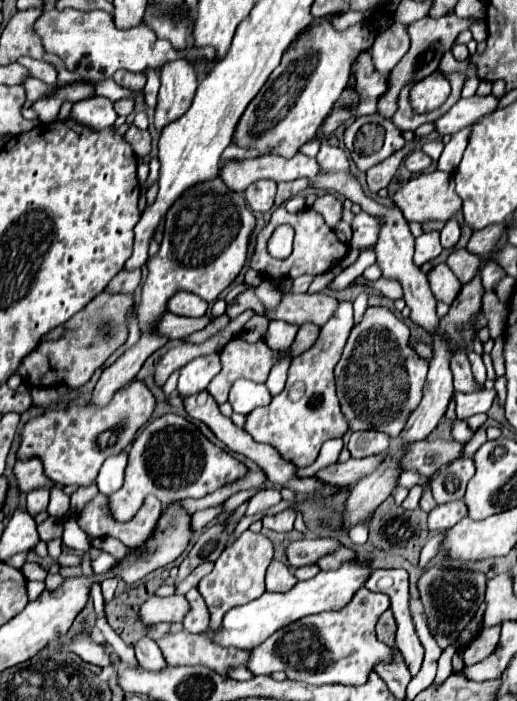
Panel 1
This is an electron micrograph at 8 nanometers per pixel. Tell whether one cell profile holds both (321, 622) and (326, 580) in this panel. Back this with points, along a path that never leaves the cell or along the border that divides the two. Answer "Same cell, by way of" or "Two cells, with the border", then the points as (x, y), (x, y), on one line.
Two cells, with the border (282, 628), (297, 622), (303, 617), (307, 617), (307, 615), (340, 609), (340, 606), (347, 605), (353, 598), (356, 590), (359, 590), (366, 584)

